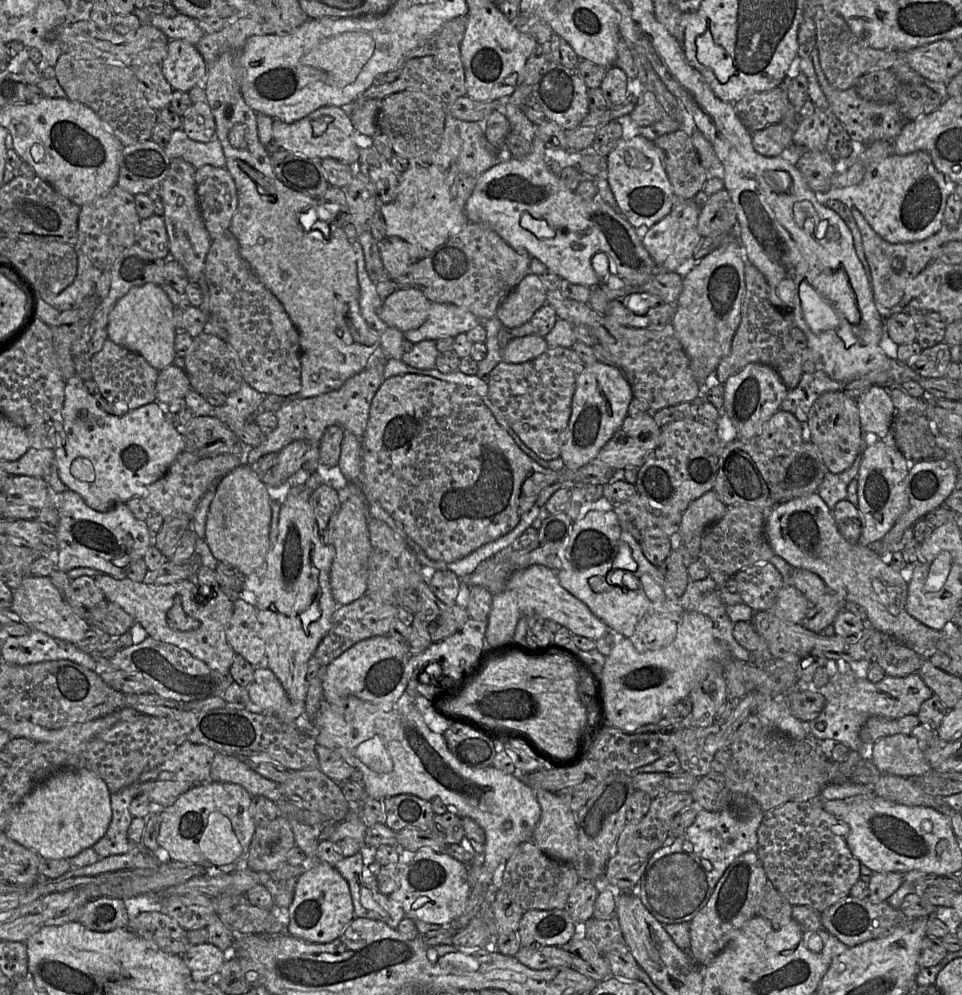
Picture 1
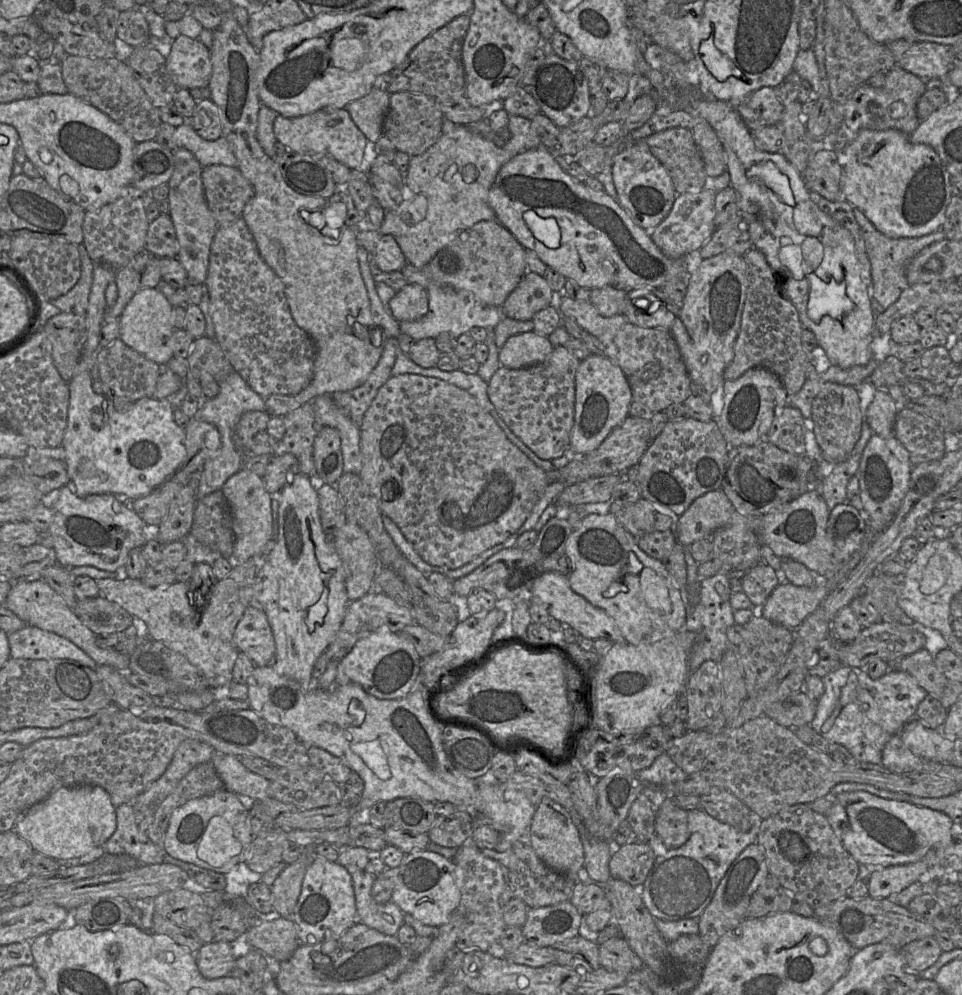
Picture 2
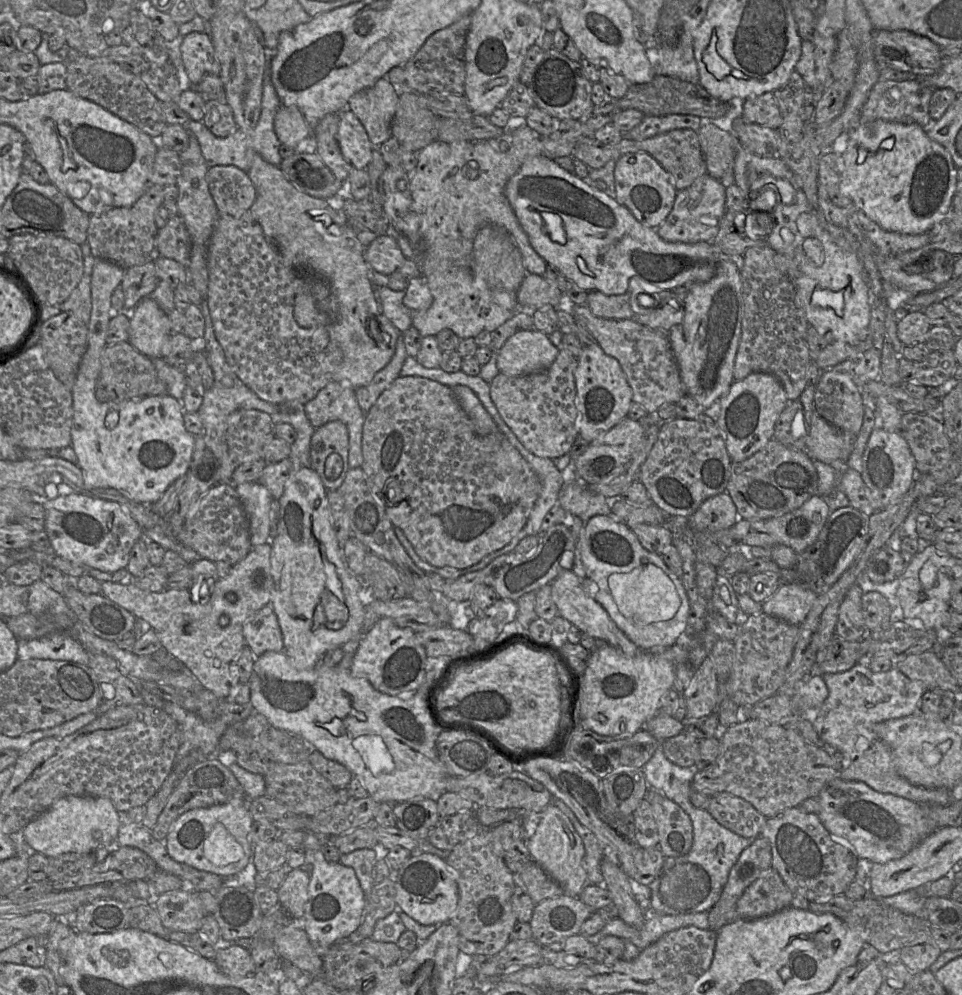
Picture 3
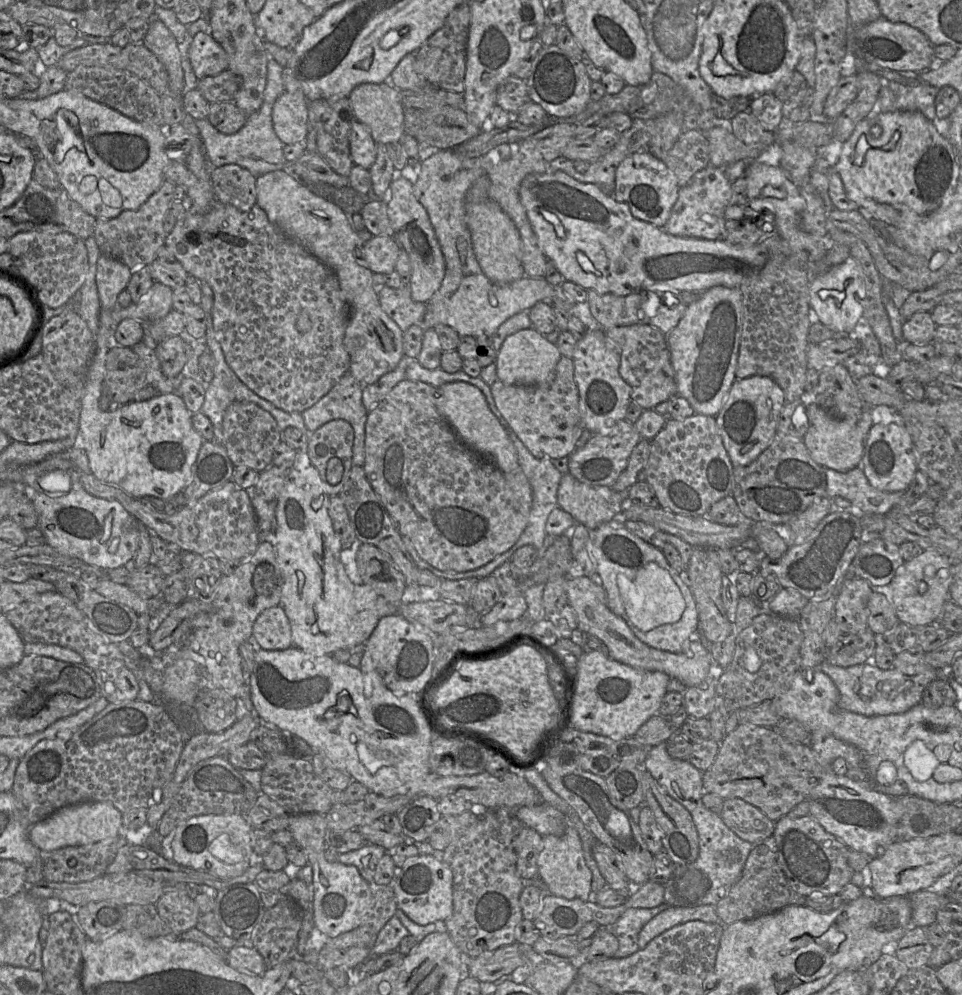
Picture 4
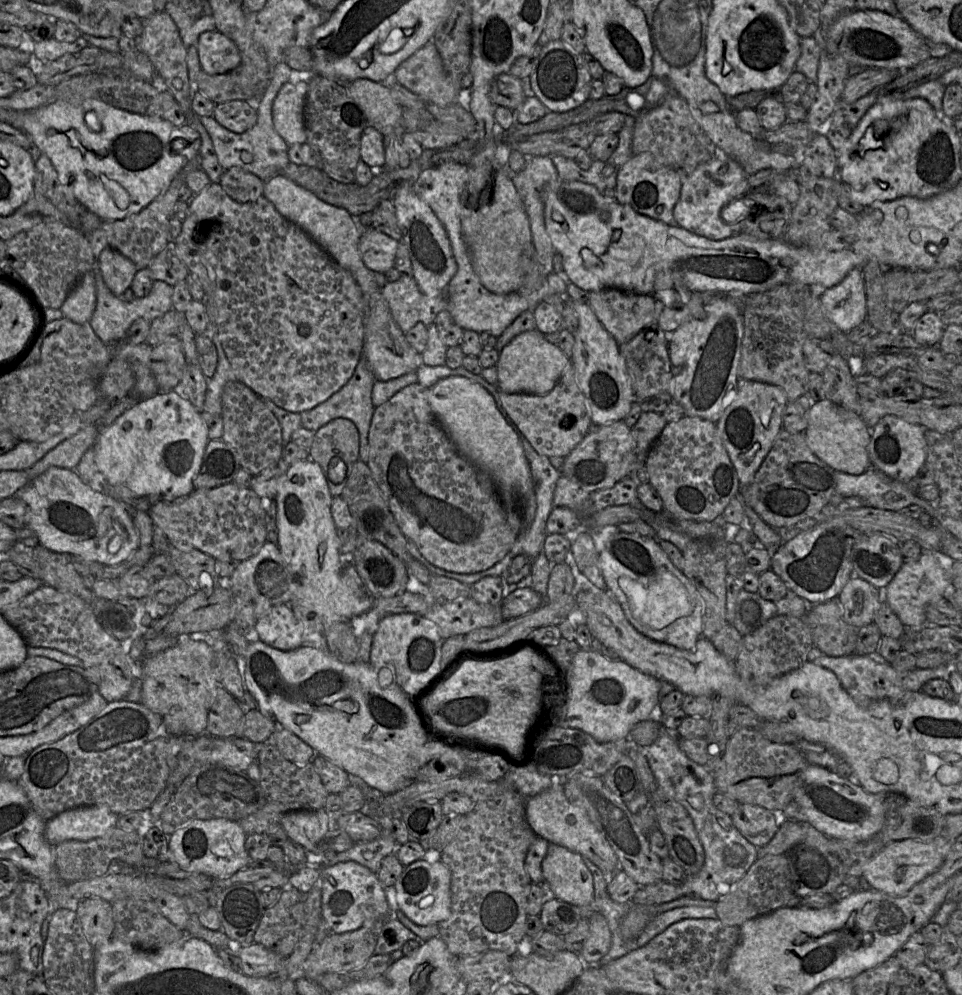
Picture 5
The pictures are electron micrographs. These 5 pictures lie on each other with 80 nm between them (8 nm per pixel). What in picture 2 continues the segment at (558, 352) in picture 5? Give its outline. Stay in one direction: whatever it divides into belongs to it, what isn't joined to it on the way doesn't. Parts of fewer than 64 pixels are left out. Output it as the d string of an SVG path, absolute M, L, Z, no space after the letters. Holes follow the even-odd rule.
M534 331L519 333L508 338L499 349L499 361L507 368L524 368L544 361L553 349L544 335Z

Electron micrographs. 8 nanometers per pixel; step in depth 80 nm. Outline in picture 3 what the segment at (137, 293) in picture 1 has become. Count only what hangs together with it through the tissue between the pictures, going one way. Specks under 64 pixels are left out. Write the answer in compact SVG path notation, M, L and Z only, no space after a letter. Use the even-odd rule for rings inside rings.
M143 298L130 312L128 342L143 355L163 358L163 346L171 334L168 314L152 298Z

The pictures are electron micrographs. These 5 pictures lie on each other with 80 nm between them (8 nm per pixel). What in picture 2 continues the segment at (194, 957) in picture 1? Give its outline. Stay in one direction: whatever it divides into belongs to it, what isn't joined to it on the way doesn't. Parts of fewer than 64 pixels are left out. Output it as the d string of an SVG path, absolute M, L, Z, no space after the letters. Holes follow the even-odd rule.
M227 942L206 943L195 953L195 956L200 973L207 979L228 976L236 960L231 944Z

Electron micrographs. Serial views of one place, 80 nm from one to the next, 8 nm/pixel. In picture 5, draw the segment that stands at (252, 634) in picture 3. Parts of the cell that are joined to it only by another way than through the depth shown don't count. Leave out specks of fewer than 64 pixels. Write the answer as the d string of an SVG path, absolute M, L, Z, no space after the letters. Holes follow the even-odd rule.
M288 604L270 608L257 620L254 630L260 641L282 651L303 645L303 624Z

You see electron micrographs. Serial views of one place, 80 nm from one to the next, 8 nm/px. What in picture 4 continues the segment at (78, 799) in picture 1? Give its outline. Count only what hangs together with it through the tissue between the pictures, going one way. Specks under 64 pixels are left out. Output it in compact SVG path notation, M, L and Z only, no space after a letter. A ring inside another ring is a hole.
M92 801L57 810L33 824L28 830L28 838L42 853L48 853L66 846L83 846L113 839L121 831L122 813L111 802Z

